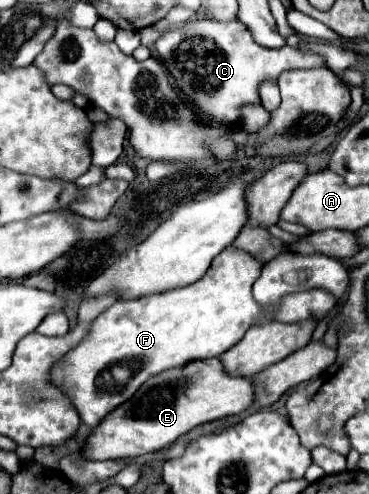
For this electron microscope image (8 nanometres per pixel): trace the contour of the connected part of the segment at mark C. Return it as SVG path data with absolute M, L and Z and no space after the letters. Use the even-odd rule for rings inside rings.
M196 20L186 28L180 28L176 32L170 32L162 36L156 44L158 56L164 60L166 68L176 80L176 86L184 94L184 98L198 106L200 122L202 124L214 124L214 126L240 126L240 108L244 104L260 104L258 98L258 86L264 80L276 80L284 70L298 68L298 56L302 56L302 68L320 68L324 66L324 58L312 52L302 52L292 46L284 46L280 50L270 50L264 46L258 46L252 38L252 32L242 26L240 20L232 22L216 22L216 20Z

